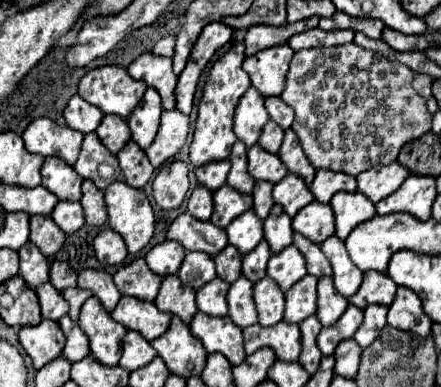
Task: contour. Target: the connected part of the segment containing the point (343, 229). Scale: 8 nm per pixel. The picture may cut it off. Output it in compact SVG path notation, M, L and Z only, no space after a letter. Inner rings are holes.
M337 192L331 200L331 208L335 212L335 226L337 226L337 236L341 240L347 238L347 234L361 222L369 220L375 216L375 206L373 202L363 196L361 192Z

